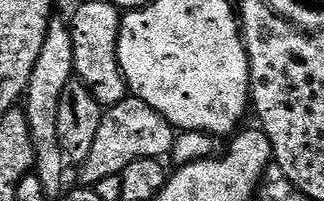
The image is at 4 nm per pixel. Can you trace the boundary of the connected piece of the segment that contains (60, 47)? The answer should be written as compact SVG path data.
M52 20L50 27L47 28L45 43L41 46L41 55L37 55L37 63L33 63L33 75L29 75L25 94L27 130L31 133L31 142L35 148L35 169L44 183L59 181L63 177L65 158L57 139L57 110L65 87L74 77L73 39L68 22Z

